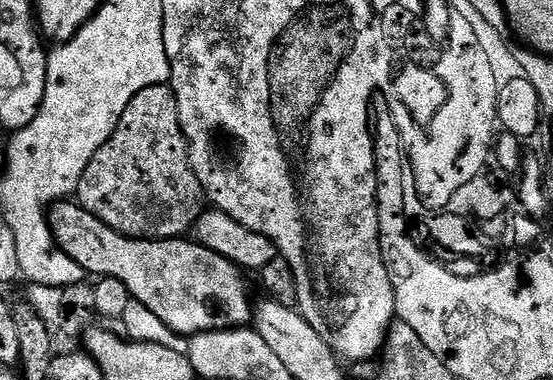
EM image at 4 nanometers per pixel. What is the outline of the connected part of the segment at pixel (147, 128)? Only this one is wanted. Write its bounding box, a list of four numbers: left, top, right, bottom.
[76,84,204,241]

